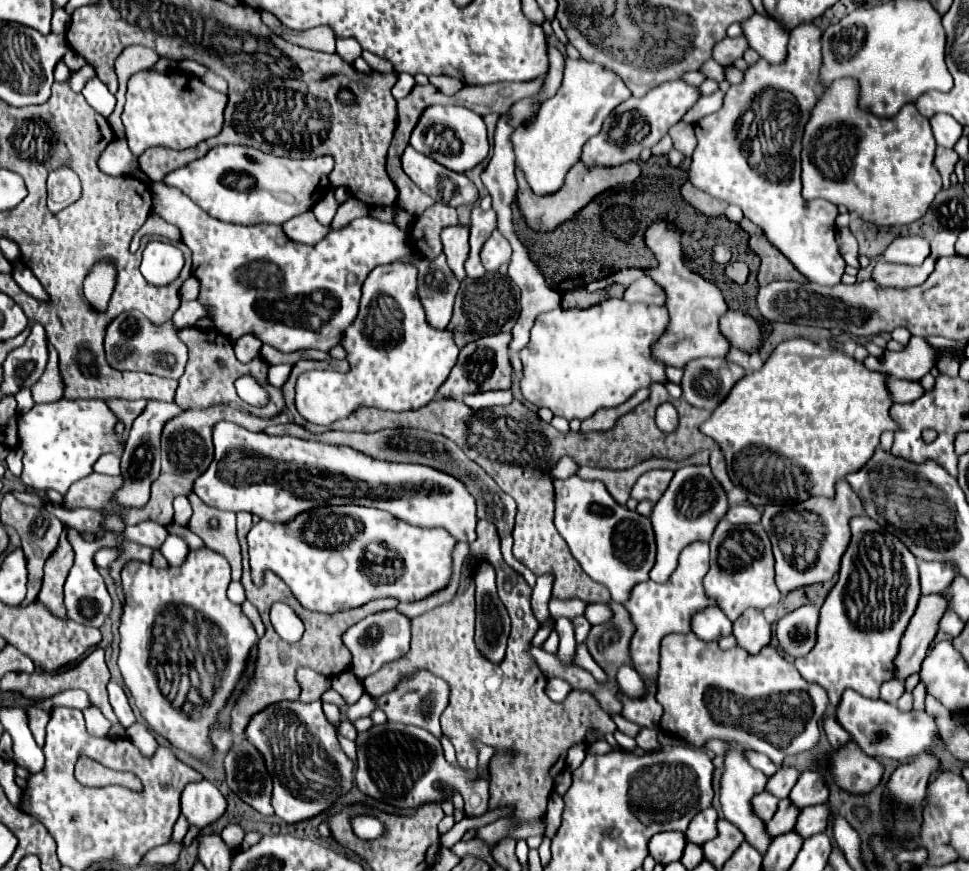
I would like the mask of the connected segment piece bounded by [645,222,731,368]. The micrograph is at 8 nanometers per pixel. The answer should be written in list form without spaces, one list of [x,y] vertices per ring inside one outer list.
[[[657,222],[647,228],[647,246],[655,252],[655,258],[659,260],[657,268],[645,270],[649,278],[653,278],[663,292],[667,294],[665,308],[669,312],[669,324],[667,330],[661,334],[657,344],[651,348],[651,356],[665,366],[677,366],[683,368],[689,360],[701,358],[701,356],[719,356],[725,358],[731,342],[721,334],[719,330],[719,318],[727,312],[727,304],[723,300],[721,290],[707,282],[703,276],[691,272],[683,264],[683,252],[681,252],[681,232],[667,222]]]

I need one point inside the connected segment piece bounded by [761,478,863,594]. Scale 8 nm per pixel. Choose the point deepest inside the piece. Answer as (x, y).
(809, 538)

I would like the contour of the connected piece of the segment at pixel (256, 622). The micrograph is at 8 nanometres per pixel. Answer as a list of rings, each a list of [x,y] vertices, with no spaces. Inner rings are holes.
[[[247,600],[241,604],[241,608],[243,608],[243,614],[253,622],[253,626],[255,626],[255,630],[257,630],[257,636],[263,636],[265,626],[263,626],[263,620],[261,620],[257,608],[255,608],[251,602],[247,602]]]

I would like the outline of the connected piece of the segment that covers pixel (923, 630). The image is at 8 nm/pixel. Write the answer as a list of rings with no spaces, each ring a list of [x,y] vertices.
[[[941,594],[919,598],[917,610],[899,644],[899,658],[895,660],[897,680],[907,680],[919,670],[923,658],[927,656],[929,644],[937,634],[937,622],[945,614],[945,610],[947,602],[941,598]]]

